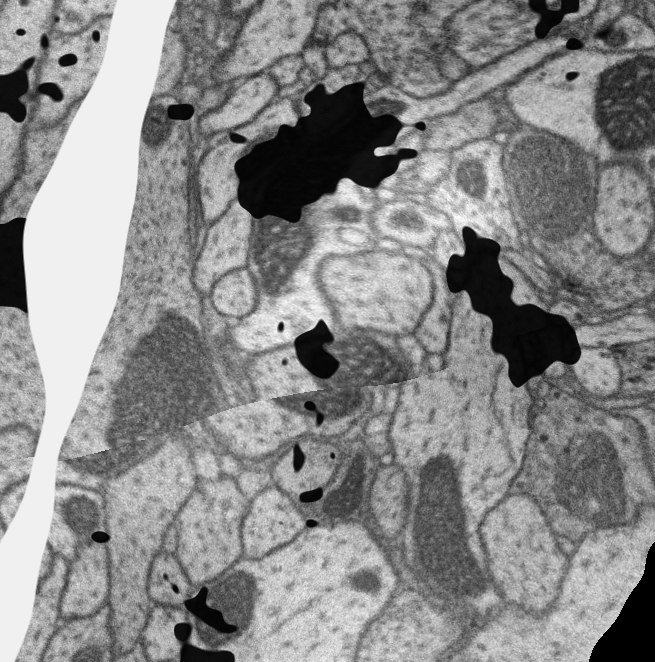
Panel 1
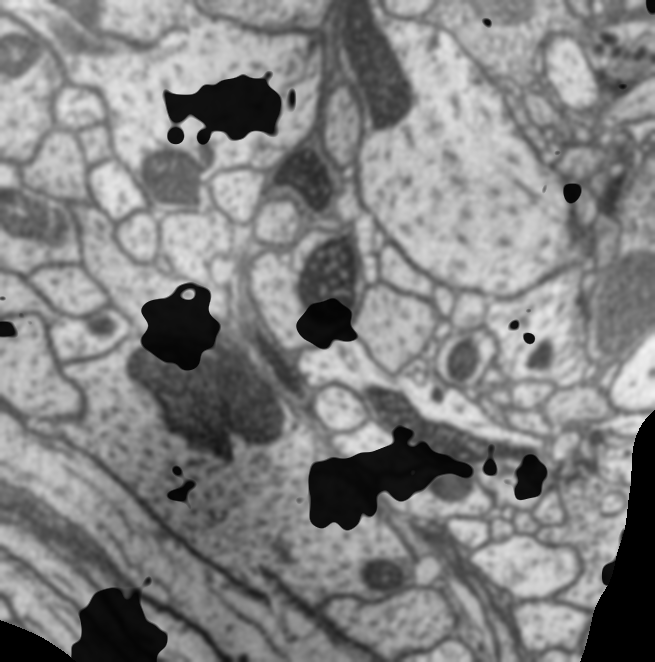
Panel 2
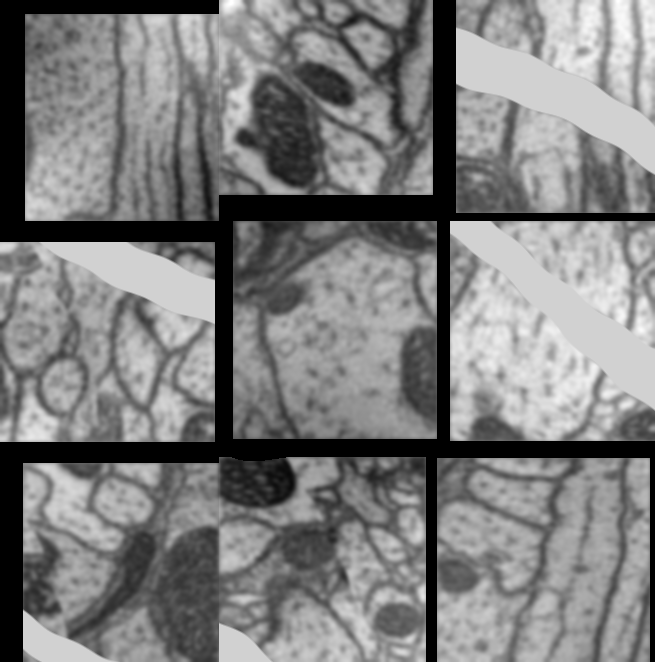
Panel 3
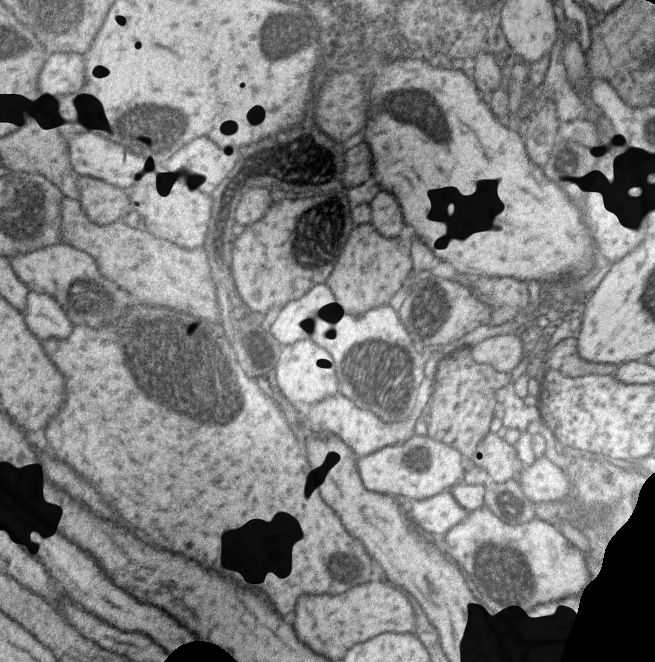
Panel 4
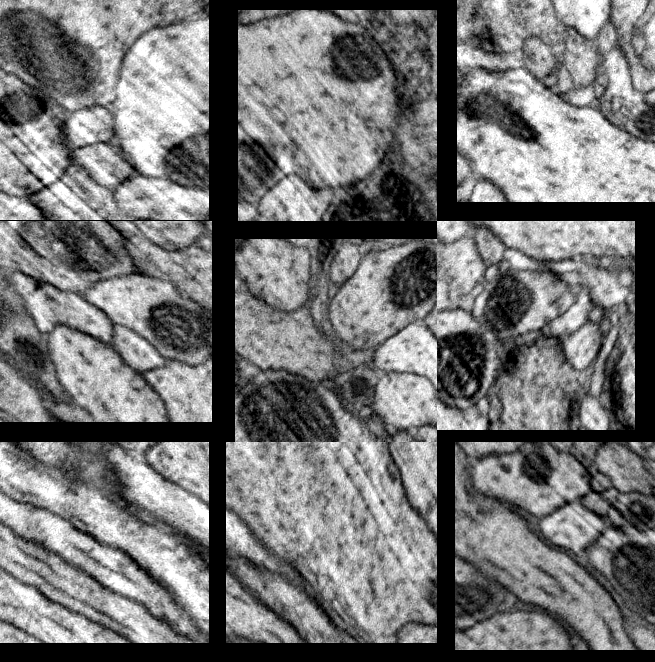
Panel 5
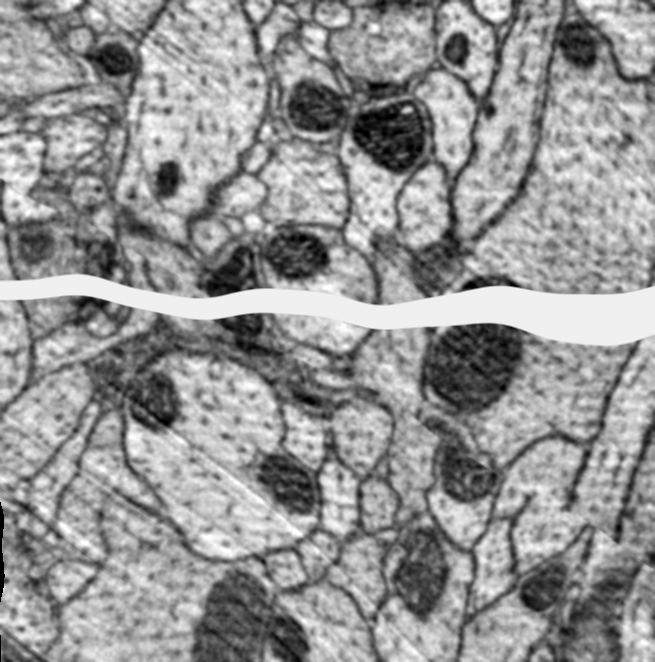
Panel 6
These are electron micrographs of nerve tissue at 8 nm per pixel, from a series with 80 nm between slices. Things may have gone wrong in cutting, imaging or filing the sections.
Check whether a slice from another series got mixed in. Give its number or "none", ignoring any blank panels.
none

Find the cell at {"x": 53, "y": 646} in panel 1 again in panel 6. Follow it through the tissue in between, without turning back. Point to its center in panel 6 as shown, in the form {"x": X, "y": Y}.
{"x": 426, "y": 581}

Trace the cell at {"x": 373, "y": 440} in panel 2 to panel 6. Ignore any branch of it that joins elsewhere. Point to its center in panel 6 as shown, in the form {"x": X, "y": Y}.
{"x": 454, "y": 114}

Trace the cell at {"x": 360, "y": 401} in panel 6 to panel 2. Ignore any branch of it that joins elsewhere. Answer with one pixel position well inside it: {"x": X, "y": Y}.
{"x": 192, "y": 247}

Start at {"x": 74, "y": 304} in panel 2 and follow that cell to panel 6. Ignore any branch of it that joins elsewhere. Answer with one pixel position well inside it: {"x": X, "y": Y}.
{"x": 469, "y": 472}

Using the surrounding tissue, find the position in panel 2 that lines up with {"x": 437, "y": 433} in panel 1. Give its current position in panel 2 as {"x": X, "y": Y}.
{"x": 396, "y": 145}

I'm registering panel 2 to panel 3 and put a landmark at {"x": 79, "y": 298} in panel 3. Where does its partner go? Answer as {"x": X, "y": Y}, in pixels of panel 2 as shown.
{"x": 161, "y": 279}

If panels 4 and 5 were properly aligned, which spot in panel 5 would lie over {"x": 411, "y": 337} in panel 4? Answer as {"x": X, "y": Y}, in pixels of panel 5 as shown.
{"x": 483, "y": 332}

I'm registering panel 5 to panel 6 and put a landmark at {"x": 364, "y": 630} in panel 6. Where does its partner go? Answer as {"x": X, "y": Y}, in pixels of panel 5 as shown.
{"x": 25, "y": 187}

